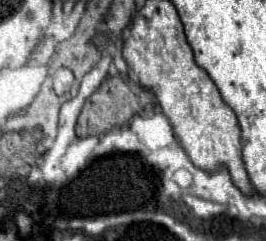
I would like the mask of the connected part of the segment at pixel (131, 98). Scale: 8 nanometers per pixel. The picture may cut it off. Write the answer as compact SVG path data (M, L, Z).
M115 76L107 80L107 86L111 88L111 92L103 92L103 86L87 98L81 114L79 114L79 122L77 122L77 134L79 136L91 136L91 134L105 134L115 126L125 124L133 114L143 112L145 106L155 102L155 96L151 90L145 90L139 82L129 80L127 76Z

